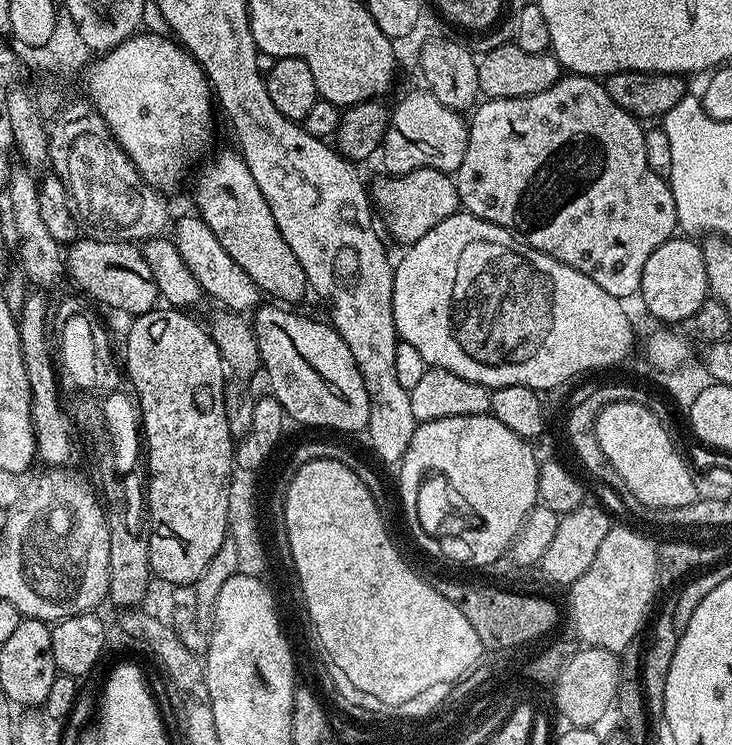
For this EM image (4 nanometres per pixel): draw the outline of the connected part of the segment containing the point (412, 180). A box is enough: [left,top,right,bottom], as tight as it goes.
[370,168,461,246]

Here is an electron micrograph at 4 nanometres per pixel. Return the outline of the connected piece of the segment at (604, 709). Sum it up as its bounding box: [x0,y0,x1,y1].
[554,647,620,728]

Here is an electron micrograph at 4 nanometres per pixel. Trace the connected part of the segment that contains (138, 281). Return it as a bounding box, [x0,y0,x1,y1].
[66,238,161,318]

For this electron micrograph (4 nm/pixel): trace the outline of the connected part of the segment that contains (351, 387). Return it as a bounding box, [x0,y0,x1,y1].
[250,302,370,432]

